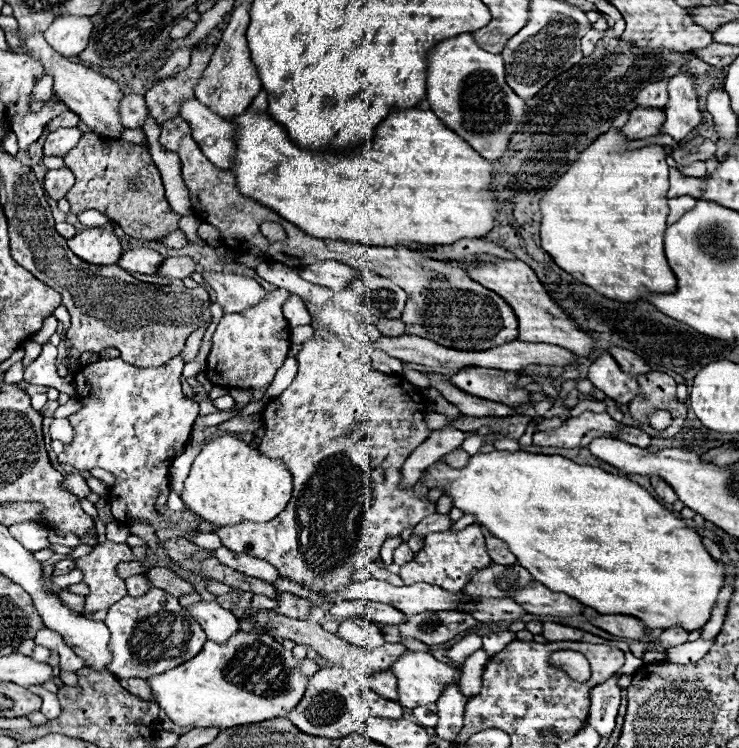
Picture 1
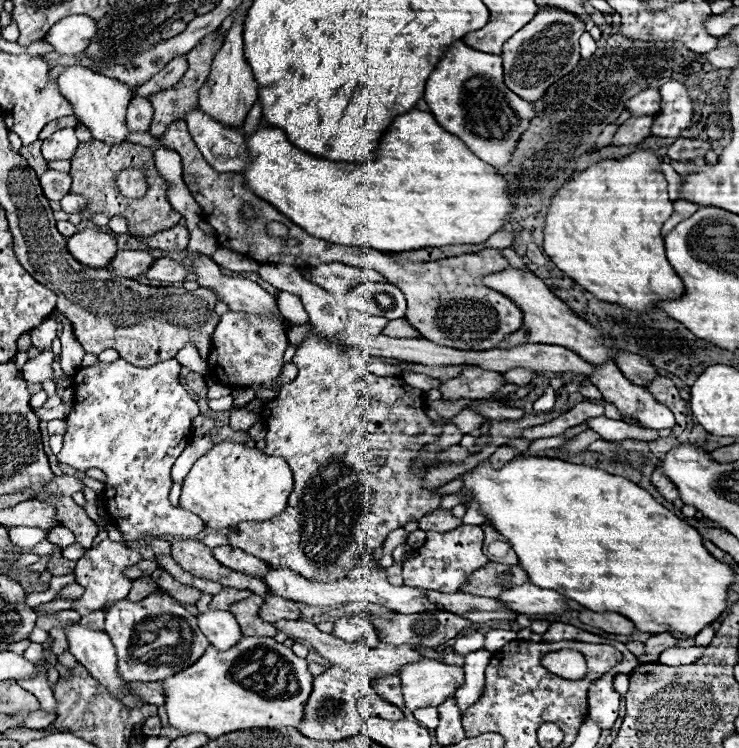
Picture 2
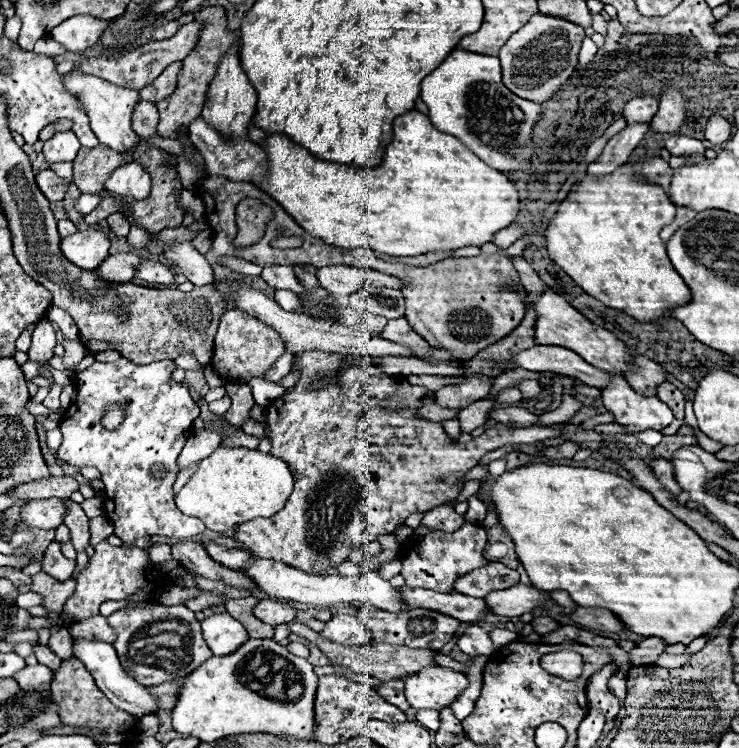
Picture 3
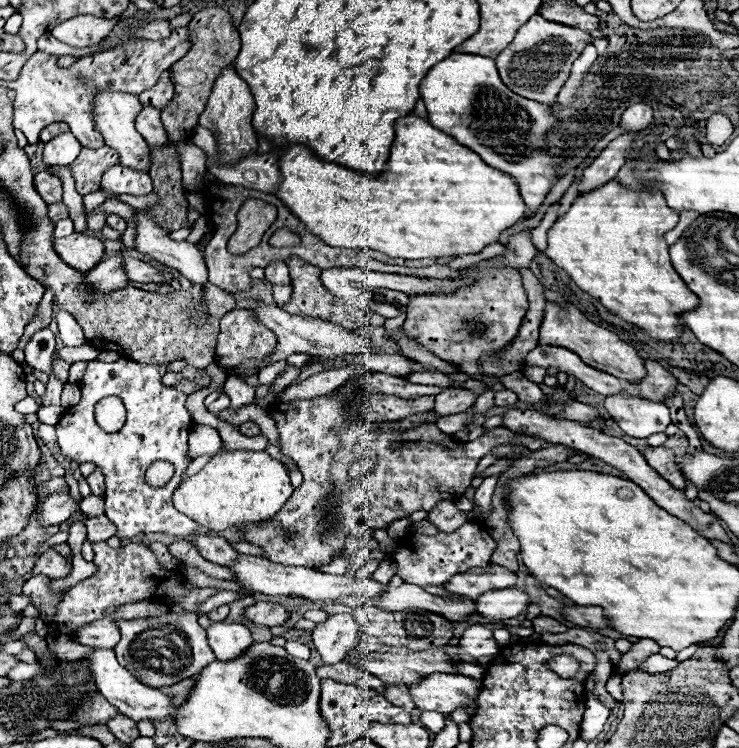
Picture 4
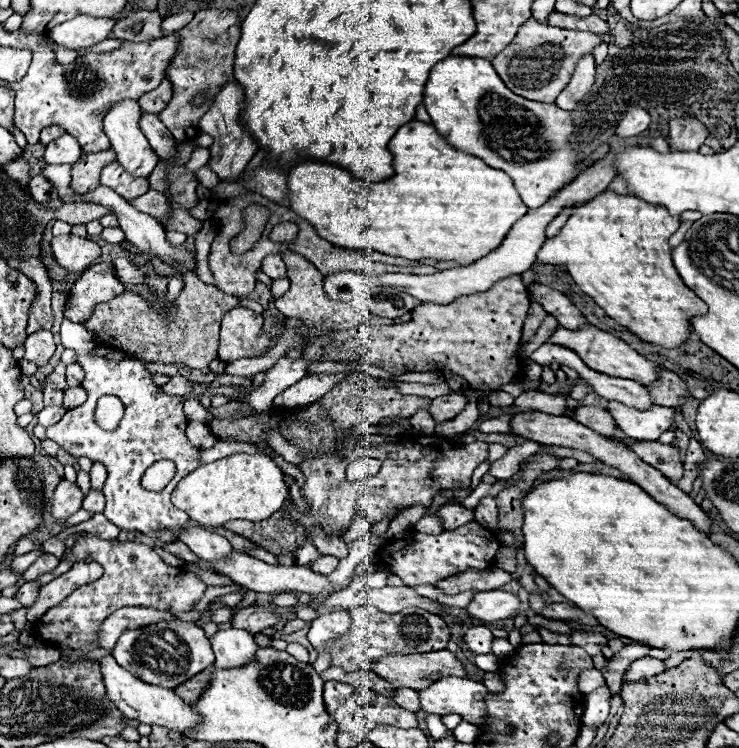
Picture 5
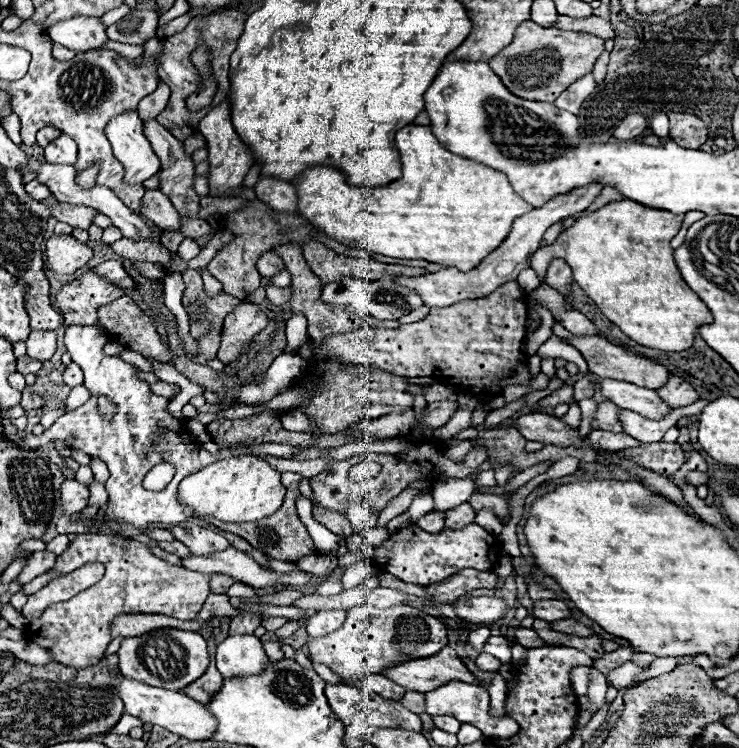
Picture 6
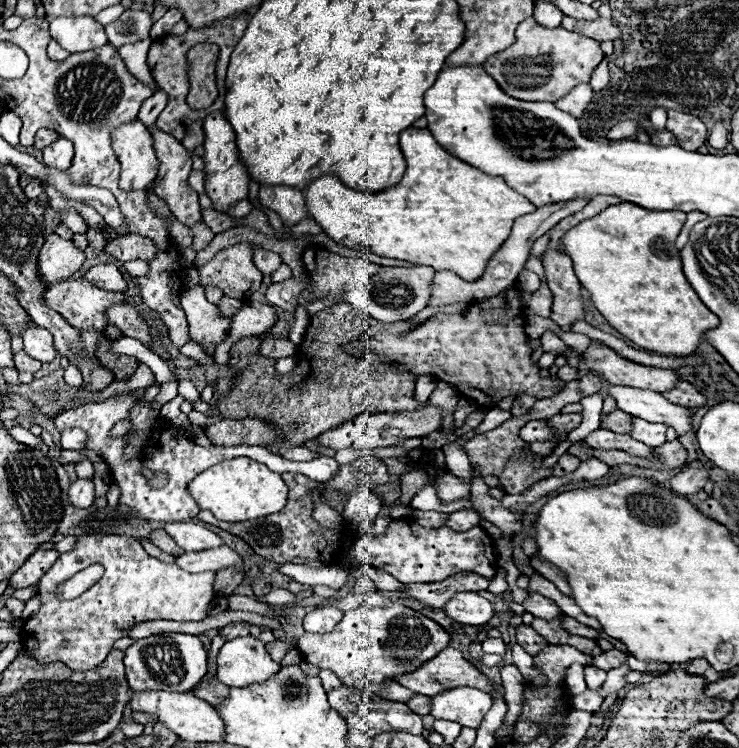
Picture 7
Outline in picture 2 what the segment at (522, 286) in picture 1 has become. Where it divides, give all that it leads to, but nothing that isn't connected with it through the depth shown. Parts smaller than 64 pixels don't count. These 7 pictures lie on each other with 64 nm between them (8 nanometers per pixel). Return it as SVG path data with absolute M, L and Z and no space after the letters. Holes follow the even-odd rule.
M508 266L504 272L496 272L496 274L486 274L482 276L482 282L508 296L522 312L522 326L526 330L526 340L528 342L538 342L538 344L556 344L556 346L564 346L570 348L572 352L576 352L580 358L584 358L590 364L604 364L606 360L614 360L614 348L612 342L608 338L602 336L600 330L592 328L590 324L586 324L582 318L578 318L560 298L556 298L550 288L536 278L528 268L518 270Z

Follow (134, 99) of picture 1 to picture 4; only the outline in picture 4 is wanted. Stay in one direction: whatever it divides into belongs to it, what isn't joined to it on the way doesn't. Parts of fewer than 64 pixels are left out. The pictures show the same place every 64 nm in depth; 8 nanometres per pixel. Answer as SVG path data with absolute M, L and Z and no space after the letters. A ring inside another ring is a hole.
M142 106L140 114L136 116L136 130L144 136L150 146L166 146L168 138L164 126L160 122L160 110L152 106Z

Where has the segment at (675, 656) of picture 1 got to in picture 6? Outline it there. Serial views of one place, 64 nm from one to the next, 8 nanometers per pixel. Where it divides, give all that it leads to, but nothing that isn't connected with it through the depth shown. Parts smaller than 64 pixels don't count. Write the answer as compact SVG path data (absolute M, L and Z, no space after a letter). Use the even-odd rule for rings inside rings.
M626 662L624 666L620 666L620 668L616 668L614 672L610 672L610 684L614 684L618 690L620 690L620 688L628 688L628 686L636 684L636 682L638 682L638 676L640 676L644 670L648 670L648 668L650 668L650 666L642 668L642 666L638 666L638 664L634 664L634 662Z

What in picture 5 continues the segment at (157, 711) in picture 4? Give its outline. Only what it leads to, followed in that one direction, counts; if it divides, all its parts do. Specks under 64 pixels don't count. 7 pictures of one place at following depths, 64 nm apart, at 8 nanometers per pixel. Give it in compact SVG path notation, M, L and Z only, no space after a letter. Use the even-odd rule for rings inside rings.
M112 654L102 656L98 660L98 664L100 664L106 696L108 696L110 702L116 704L116 708L122 712L122 716L126 716L130 720L144 722L144 724L166 726L166 728L176 730L176 732L184 732L184 730L192 728L192 724L196 724L200 720L200 716L196 716L196 712L190 708L190 704L182 702L172 690L152 686L152 684L146 684L146 682L138 680L136 676L132 676L130 672L126 672L124 668L118 666L116 660L112 658Z

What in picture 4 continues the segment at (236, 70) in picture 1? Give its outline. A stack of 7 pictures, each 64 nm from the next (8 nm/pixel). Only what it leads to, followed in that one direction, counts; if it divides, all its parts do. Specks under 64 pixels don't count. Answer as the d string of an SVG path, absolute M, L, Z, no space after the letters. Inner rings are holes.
M230 64L216 78L212 94L208 98L208 104L206 104L206 108L200 116L200 124L204 128L210 128L210 132L216 136L216 140L220 144L220 152L224 156L224 162L236 162L236 160L244 158L248 152L252 152L258 146L254 128L250 124L254 108L256 108L256 104L254 104L254 96L250 92L250 86L238 76L234 66Z

